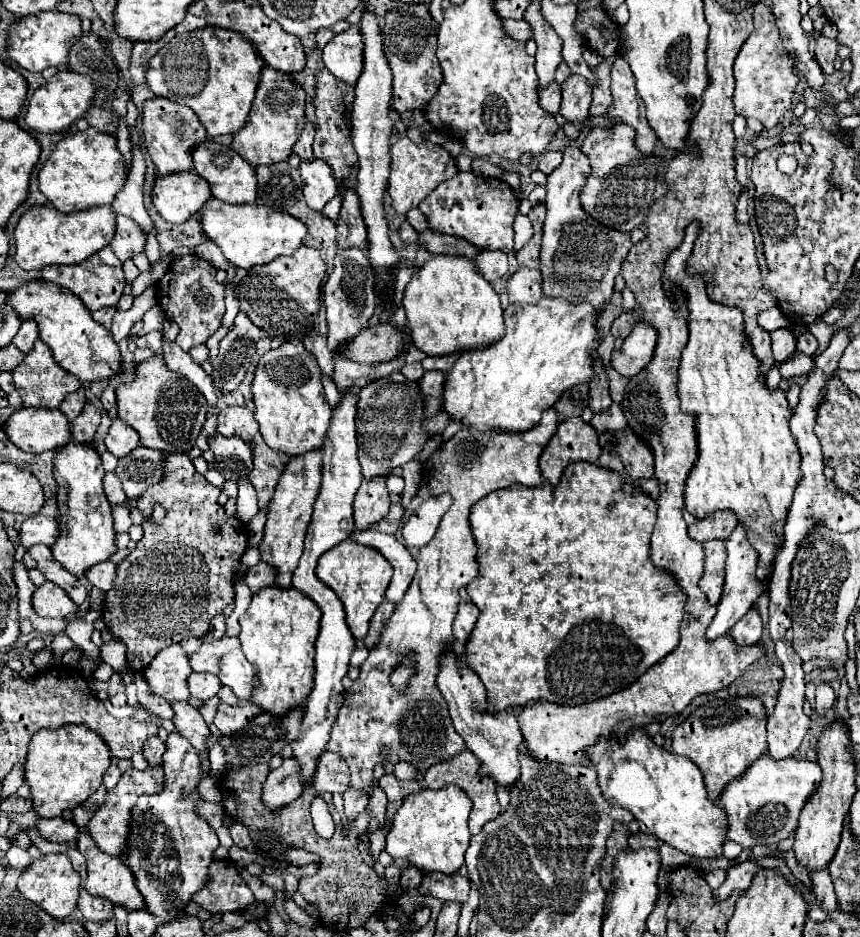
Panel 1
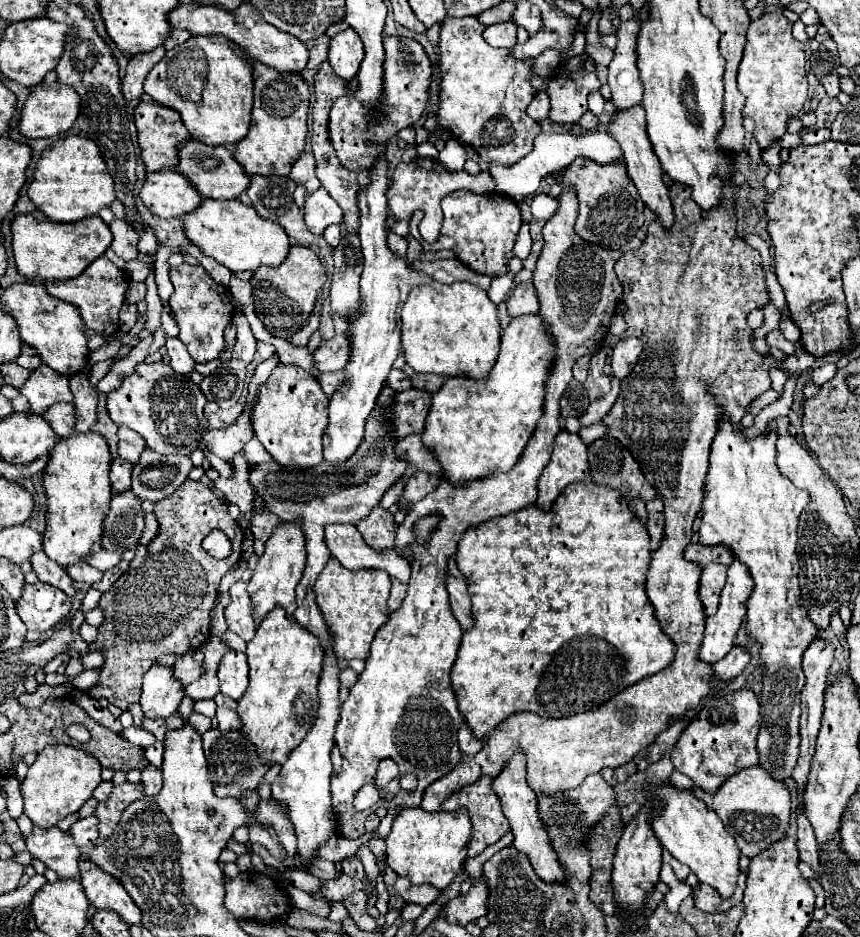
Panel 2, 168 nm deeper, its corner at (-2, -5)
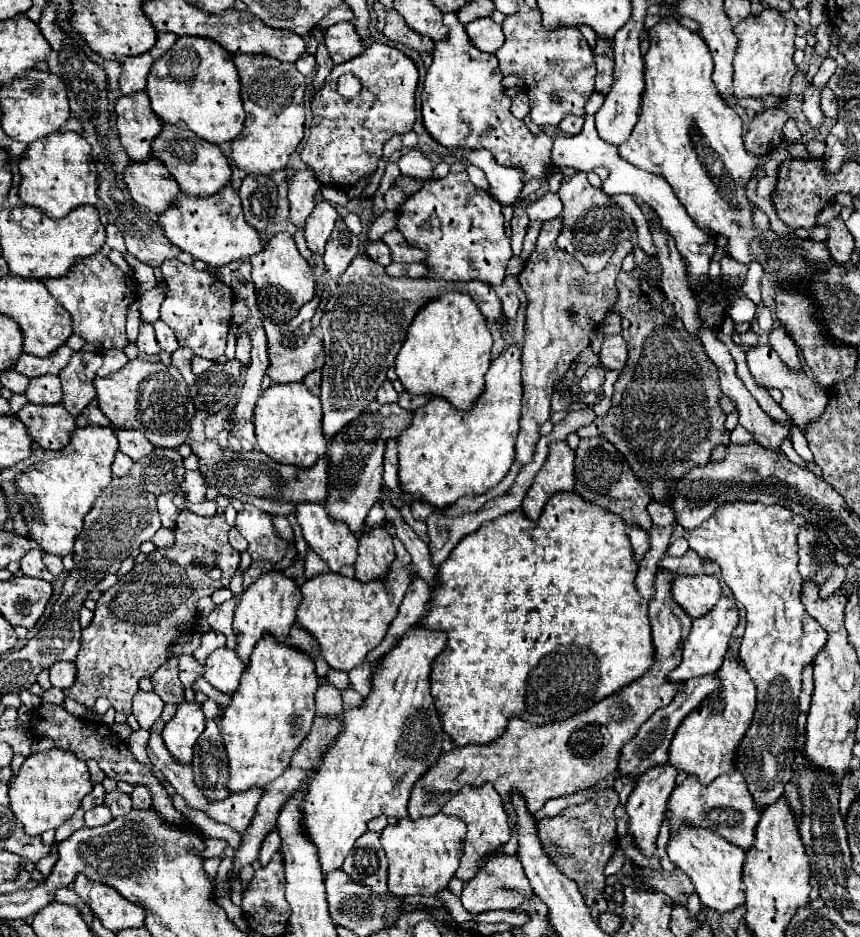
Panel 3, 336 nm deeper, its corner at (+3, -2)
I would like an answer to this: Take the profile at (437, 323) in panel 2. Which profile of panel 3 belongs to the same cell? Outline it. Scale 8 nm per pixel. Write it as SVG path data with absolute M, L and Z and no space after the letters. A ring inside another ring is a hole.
M443 293L415 313L415 323L409 325L407 339L397 353L395 373L409 393L445 397L457 409L471 409L483 391L491 345L487 319L479 313L475 301L465 293Z

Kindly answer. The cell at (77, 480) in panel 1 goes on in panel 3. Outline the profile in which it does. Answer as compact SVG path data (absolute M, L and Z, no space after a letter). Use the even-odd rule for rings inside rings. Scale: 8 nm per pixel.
M87 425L75 429L67 447L45 451L43 459L17 477L19 507L29 525L29 535L45 553L65 557L73 553L75 537L83 529L83 517L93 501L111 483L111 463L117 453L117 437L111 427Z

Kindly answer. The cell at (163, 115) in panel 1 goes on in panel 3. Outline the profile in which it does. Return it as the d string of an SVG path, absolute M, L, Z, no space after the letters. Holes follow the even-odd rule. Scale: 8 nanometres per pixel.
M131 93L119 97L115 105L117 129L131 161L147 161L151 157L151 141L163 129L163 121L151 113L147 93Z

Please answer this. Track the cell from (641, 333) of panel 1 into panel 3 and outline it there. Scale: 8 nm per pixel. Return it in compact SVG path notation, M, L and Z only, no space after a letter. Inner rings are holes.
M605 335L599 357L605 369L621 371L627 361L627 341L621 335Z

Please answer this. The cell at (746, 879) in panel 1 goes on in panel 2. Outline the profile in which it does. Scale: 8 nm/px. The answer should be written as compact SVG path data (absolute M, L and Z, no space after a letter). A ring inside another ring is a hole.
M740 874L740 880L738 880L738 888L734 892L732 898L728 900L720 900L716 896L716 890L710 888L708 884L696 884L694 886L694 904L698 910L702 912L710 912L710 914L718 914L718 912L726 912L728 908L736 906L738 902L742 902L742 892L744 892L744 884L746 884L746 874Z

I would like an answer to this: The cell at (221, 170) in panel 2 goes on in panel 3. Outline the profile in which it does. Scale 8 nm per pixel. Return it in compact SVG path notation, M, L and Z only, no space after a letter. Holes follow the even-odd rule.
M163 125L163 131L153 141L153 157L157 157L167 165L169 173L175 177L185 195L209 197L215 191L231 185L233 171L221 149L217 145L211 145L209 141L203 141L201 137L195 137L195 133L187 129L179 129L175 125Z

